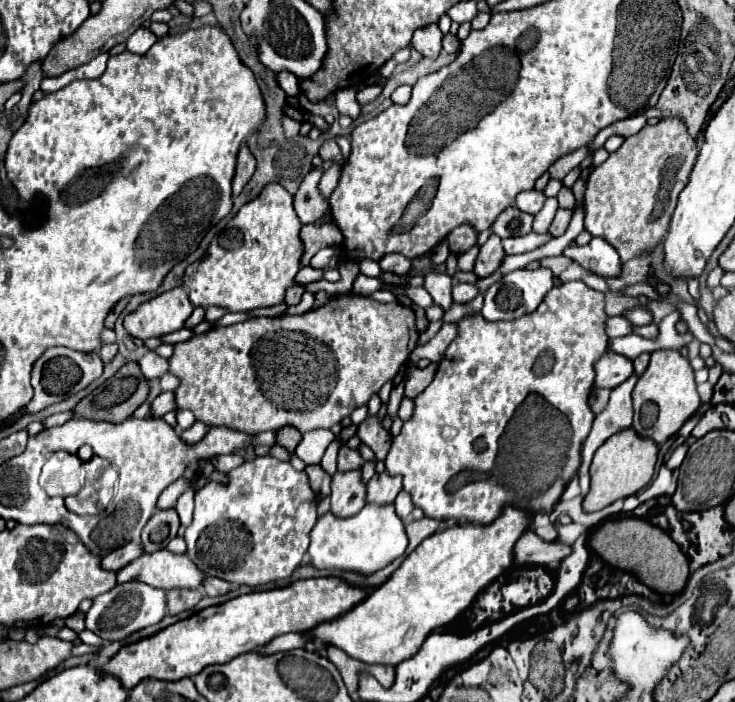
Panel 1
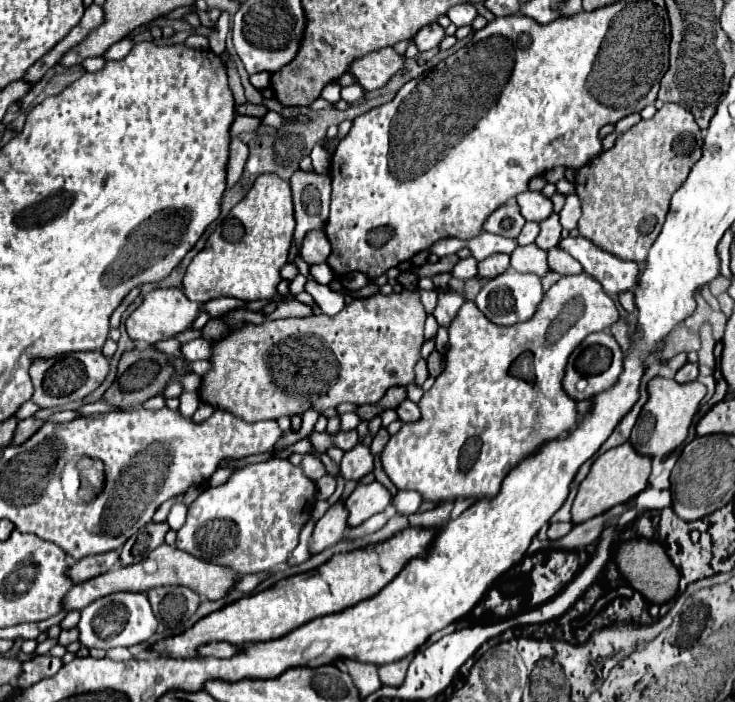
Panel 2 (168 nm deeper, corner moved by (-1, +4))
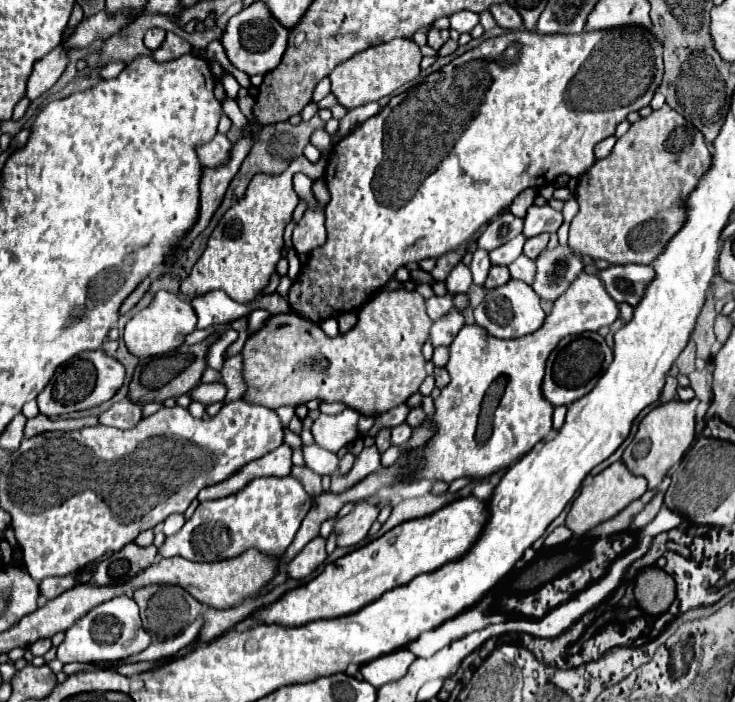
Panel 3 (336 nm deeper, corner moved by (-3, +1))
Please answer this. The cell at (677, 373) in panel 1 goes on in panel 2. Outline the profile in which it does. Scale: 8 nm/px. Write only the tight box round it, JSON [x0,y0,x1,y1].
[630,375,706,457]

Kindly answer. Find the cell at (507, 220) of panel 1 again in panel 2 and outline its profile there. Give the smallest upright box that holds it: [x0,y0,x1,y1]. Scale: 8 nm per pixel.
[484,201,526,237]

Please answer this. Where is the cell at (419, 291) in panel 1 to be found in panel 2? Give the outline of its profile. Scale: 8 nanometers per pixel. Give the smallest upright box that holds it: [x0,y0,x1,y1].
[420,289,438,313]

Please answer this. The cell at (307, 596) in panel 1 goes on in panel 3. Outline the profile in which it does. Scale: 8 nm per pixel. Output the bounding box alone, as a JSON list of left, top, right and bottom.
[252,496,488,626]

